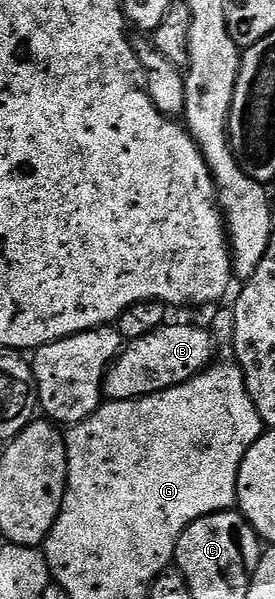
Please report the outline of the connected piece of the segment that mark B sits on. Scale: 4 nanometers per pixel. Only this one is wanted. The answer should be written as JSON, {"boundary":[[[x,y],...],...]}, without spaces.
{"boundary":[[[164,324],[149,336],[127,342],[118,358],[111,363],[103,379],[103,392],[110,401],[133,400],[185,384],[216,361],[216,335],[199,326],[171,326]]]}

